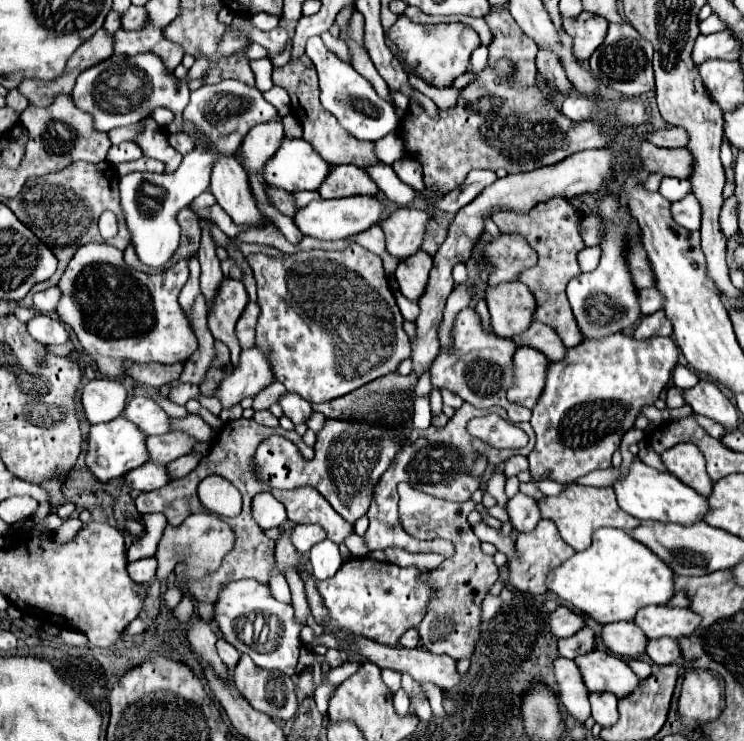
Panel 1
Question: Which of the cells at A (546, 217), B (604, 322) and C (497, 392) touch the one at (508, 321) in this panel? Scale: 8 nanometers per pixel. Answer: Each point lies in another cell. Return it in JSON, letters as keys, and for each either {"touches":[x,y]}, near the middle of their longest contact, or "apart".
{"A":{"touches":[532,296]},"B":"apart","C":{"touches":[500,336]}}

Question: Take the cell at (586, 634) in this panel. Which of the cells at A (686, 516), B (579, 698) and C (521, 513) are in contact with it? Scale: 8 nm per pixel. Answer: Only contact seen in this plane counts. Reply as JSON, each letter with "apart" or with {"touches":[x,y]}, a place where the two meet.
{"A":"apart","B":{"touches":[566,657]},"C":"apart"}

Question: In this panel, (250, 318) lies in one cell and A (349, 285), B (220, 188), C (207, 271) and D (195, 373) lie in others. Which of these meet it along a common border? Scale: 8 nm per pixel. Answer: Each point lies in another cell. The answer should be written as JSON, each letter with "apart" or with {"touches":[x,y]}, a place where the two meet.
{"A":{"touches":[256,322]},"B":"apart","C":"apart","D":"apart"}

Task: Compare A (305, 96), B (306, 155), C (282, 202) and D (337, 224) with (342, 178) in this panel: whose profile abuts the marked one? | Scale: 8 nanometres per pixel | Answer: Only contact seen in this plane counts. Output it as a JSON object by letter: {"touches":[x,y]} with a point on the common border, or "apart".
{"A":{"touches":[348,163]},"B":{"touches":[323,178]},"C":"apart","D":{"touches":[348,196]}}

